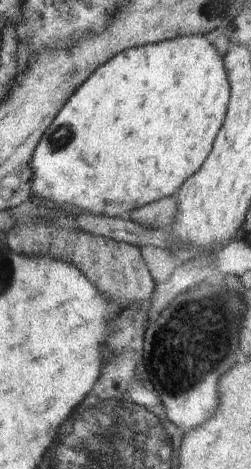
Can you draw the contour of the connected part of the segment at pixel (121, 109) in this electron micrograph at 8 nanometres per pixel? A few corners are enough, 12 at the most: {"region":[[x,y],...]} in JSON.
{"region":[[203,34],[119,52],[38,141],[32,197],[120,216],[202,166]]}

